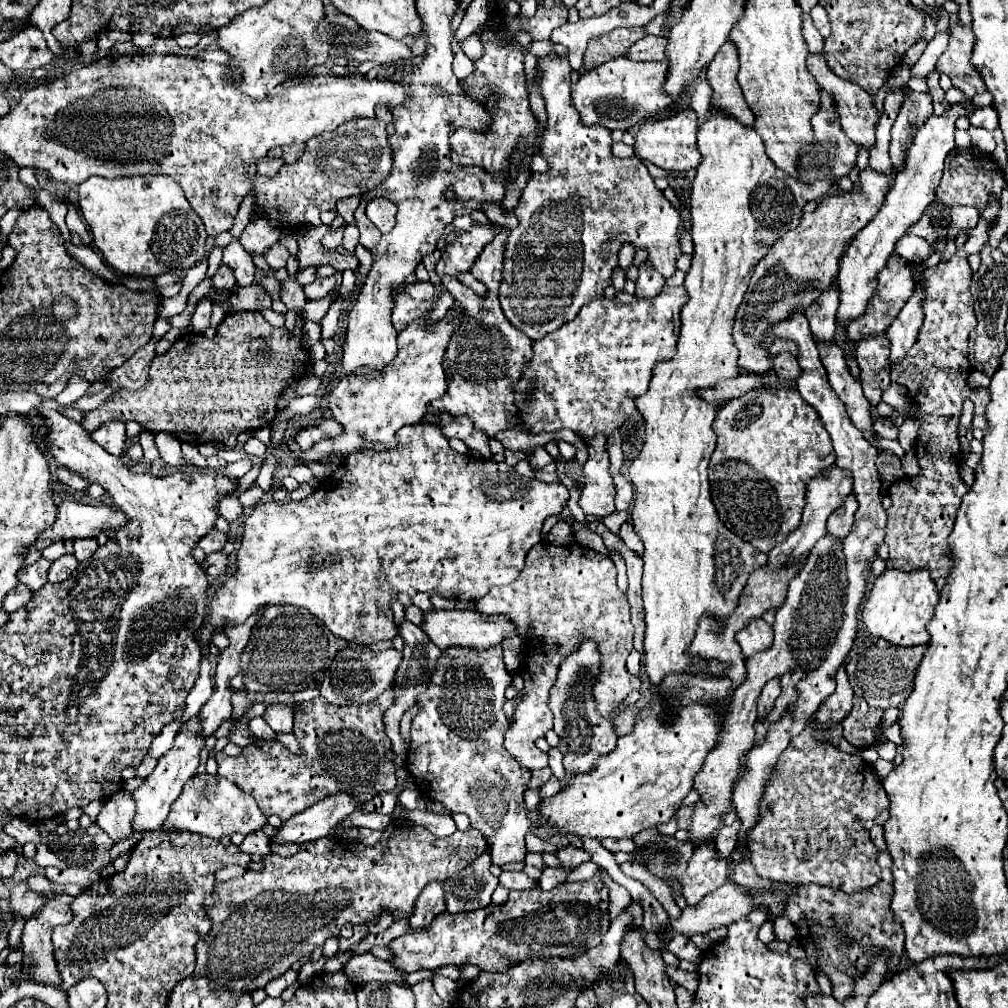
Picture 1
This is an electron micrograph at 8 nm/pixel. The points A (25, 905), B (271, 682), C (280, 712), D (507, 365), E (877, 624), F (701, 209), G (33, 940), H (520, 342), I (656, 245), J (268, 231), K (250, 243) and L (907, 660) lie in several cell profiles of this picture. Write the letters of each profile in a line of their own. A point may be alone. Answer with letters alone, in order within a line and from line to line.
A
B
C
D H
E
F
G
I
J K
L

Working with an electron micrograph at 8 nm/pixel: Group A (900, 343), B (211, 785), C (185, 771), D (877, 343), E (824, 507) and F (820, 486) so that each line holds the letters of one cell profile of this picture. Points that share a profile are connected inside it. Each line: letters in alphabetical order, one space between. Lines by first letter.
A
B
C
D
E F

